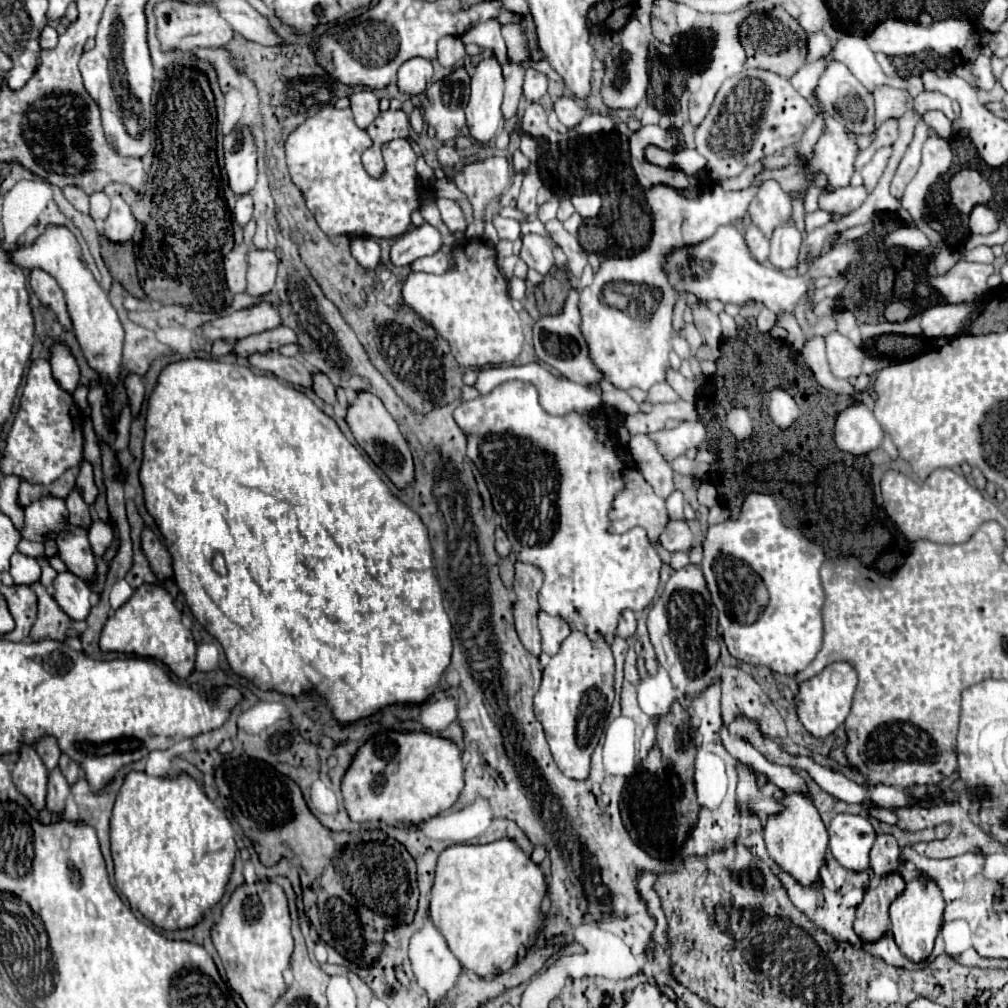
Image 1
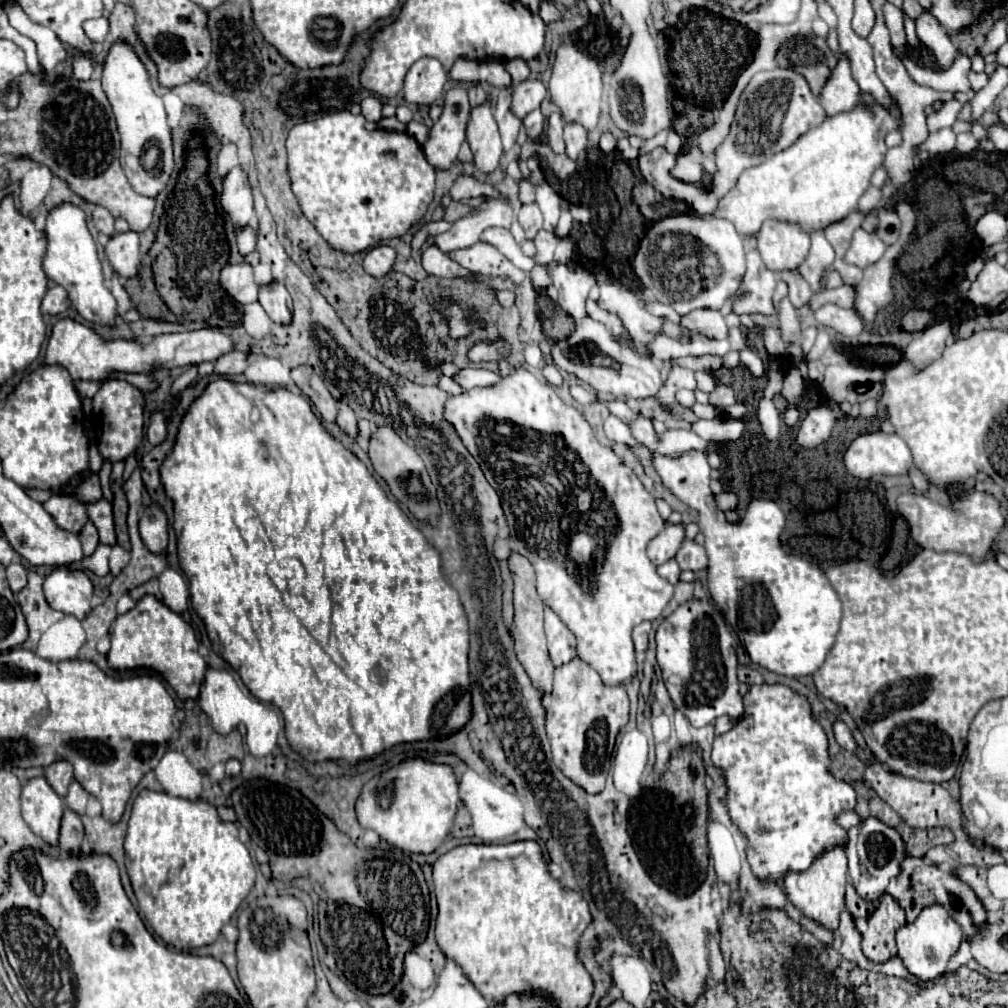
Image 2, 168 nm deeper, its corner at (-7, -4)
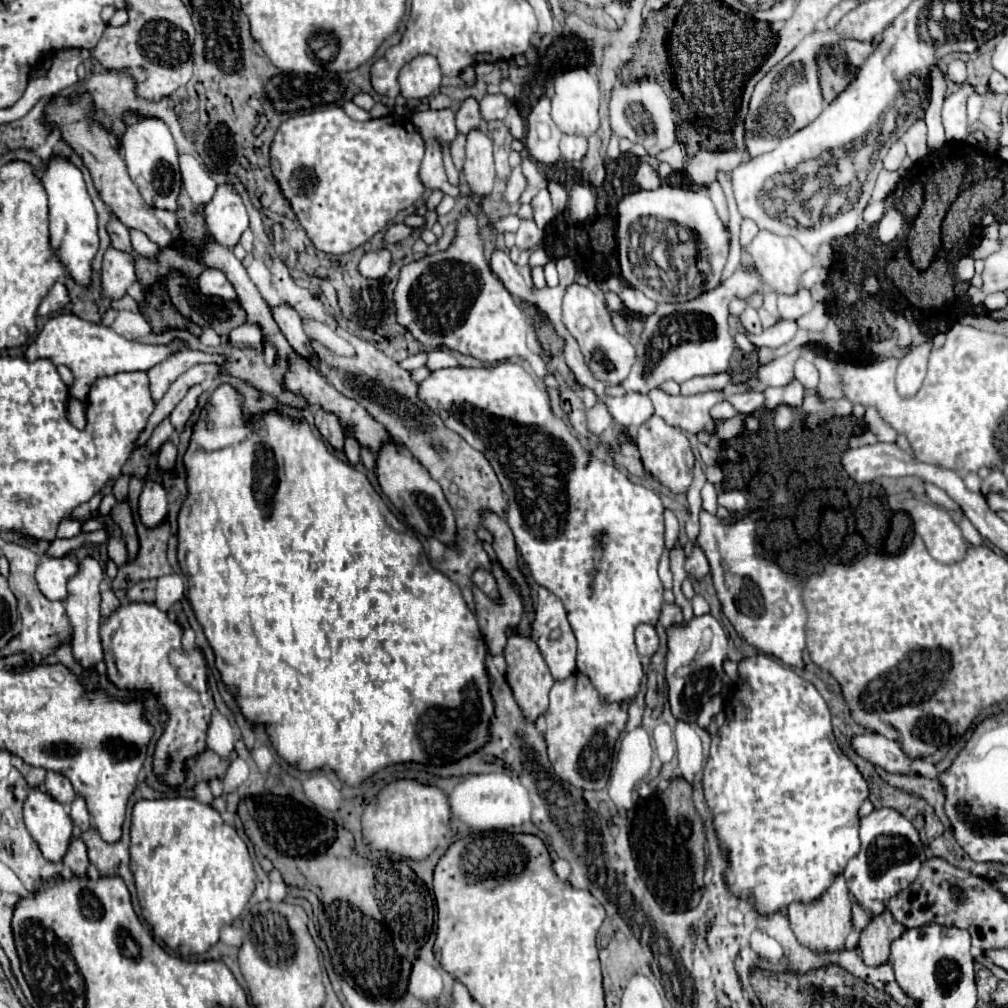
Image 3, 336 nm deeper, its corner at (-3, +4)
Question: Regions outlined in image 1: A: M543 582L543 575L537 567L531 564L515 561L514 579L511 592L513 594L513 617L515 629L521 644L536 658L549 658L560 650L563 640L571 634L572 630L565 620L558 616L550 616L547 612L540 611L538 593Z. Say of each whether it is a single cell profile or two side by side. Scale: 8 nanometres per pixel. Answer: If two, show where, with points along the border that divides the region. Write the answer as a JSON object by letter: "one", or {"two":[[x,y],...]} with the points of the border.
{"A":{"two":[[539,610],[537,627],[541,636],[541,652],[543,655]]}}

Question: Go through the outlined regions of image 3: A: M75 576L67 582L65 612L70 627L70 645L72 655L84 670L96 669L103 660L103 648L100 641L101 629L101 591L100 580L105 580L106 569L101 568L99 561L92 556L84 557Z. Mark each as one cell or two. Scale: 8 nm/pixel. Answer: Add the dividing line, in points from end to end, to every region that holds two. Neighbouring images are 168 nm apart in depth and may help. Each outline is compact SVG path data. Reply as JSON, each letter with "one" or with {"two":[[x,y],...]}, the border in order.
{"A":"one"}

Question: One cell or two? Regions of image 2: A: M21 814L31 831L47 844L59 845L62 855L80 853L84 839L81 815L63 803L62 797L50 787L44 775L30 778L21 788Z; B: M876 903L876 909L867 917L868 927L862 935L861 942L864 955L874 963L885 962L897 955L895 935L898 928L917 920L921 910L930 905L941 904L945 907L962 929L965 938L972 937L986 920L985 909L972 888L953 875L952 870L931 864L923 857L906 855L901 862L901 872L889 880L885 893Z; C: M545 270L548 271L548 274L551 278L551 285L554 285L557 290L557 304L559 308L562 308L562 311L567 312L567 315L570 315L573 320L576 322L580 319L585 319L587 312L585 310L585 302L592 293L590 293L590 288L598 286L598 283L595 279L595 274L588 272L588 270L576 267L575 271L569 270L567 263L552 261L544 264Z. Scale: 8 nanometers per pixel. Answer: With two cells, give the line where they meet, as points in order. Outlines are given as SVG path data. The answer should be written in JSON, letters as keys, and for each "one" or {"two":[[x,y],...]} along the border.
{"A":{"two":[[65,806],[62,810],[58,828],[59,844]]},"B":{"two":[[885,893],[889,893],[897,901],[907,921]]},"C":"one"}

